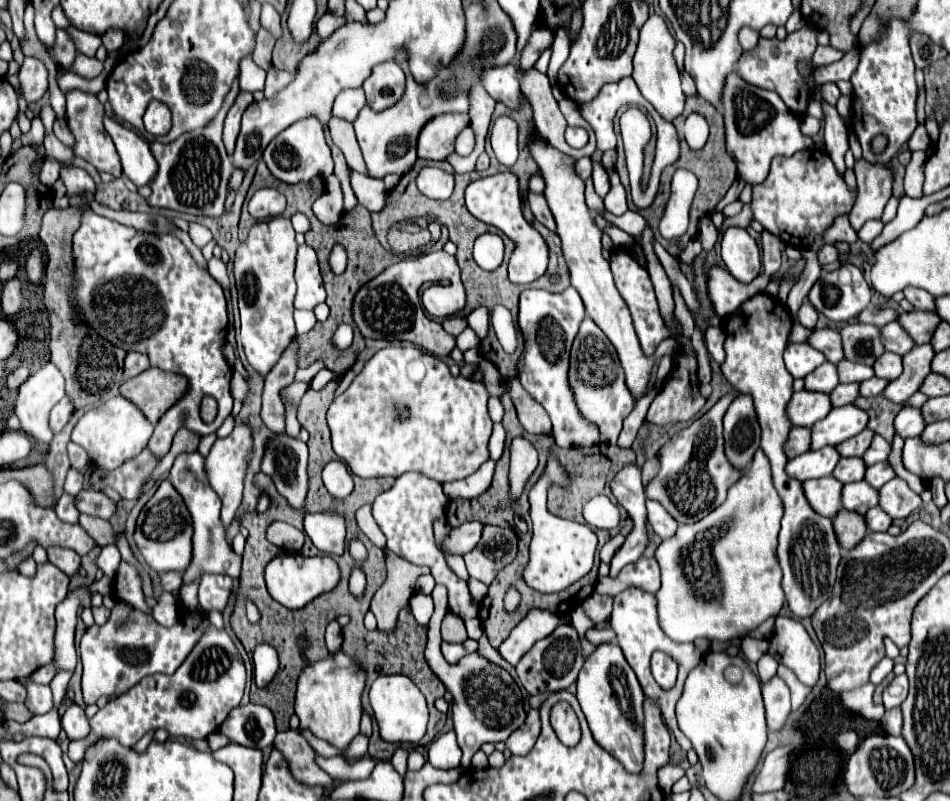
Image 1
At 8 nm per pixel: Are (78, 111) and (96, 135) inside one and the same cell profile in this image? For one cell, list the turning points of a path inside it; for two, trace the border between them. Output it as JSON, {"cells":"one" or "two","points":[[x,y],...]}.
{"cells":"one","points":[[87,124]]}

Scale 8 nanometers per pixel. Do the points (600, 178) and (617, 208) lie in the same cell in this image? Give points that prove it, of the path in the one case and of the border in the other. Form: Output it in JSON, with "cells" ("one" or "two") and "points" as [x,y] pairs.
{"cells":"two","points":[[604,198],[607,196],[607,193],[609,193],[609,191],[611,190],[611,182],[607,170]]}

